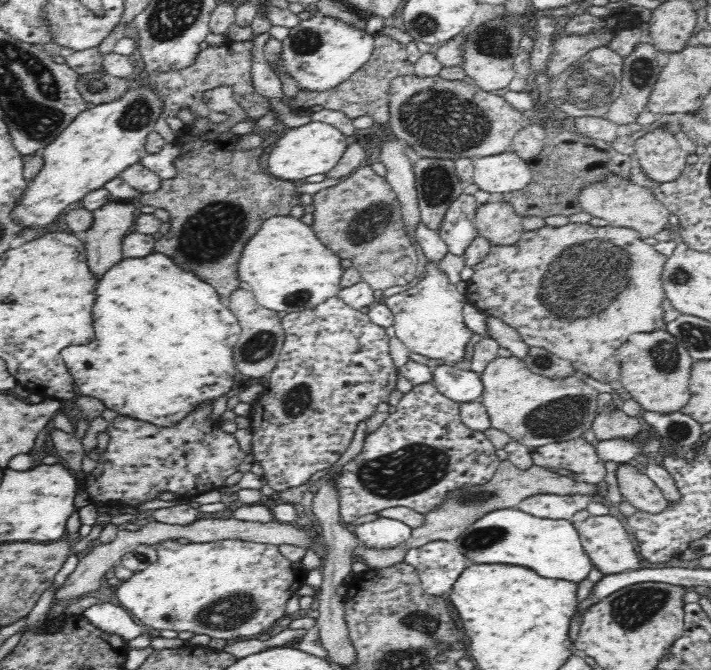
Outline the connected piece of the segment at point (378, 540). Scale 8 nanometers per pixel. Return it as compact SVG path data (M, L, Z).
M377 518L374 521L353 525L353 534L360 545L371 549L391 549L406 542L411 527L392 518Z

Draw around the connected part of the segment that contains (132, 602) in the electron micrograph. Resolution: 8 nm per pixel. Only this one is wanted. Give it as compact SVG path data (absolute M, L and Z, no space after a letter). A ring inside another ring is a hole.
M224 539L180 544L177 540L169 540L156 547L157 561L123 581L115 597L117 604L150 629L208 634L211 638L230 641L255 637L287 615L288 600L305 584L308 574L303 562L288 560L278 547L266 543Z

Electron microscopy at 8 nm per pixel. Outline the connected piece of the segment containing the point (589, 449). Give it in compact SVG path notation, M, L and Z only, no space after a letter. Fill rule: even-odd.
M584 437L573 438L564 442L552 442L544 446L531 448L532 461L535 466L548 467L552 470L559 470L570 474L572 480L587 482L592 485L600 485L606 478L605 463L598 457L596 442L588 442Z

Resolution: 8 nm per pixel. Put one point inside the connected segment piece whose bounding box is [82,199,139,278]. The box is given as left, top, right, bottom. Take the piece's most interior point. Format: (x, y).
(110, 223)

